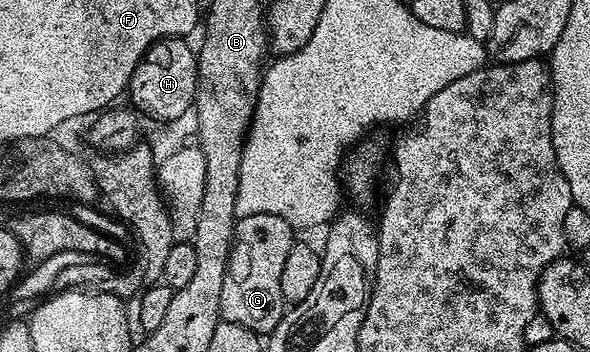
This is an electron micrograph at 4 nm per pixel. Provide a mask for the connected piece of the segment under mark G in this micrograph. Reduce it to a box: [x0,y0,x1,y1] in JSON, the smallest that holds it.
[220,214,296,334]

